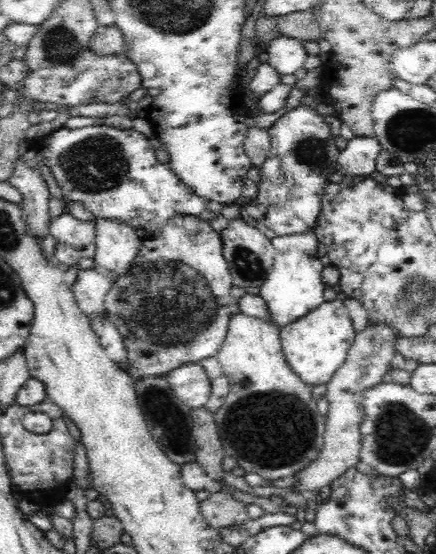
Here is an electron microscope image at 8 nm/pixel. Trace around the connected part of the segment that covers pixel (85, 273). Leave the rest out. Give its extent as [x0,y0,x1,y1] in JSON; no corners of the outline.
[72,268,111,317]

